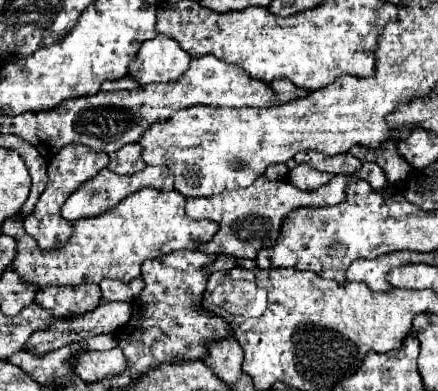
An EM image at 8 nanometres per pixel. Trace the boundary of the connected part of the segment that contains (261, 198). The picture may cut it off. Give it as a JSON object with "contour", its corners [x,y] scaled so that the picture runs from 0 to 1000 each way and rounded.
{"contour":[[[829,414],[820,440],[811,450],[760,450],[756,465],[719,491],[692,491],[674,481],[669,471],[651,460],[610,460],[605,450],[591,450],[573,476],[541,486],[541,491],[505,491],[495,501],[477,506],[427,506],[427,547],[441,558],[477,558],[491,563],[505,588],[491,598],[491,609],[477,624],[463,624],[454,639],[473,650],[527,650],[541,660],[582,660],[591,639],[619,634],[632,619],[632,604],[642,593],[646,568],[655,563],[655,547],[678,532],[733,532],[733,527],[765,527],[792,506],[792,471],[801,455],[824,455],[847,471],[852,486],[870,491],[888,481],[888,465],[874,445],[874,435],[852,414]]]}

